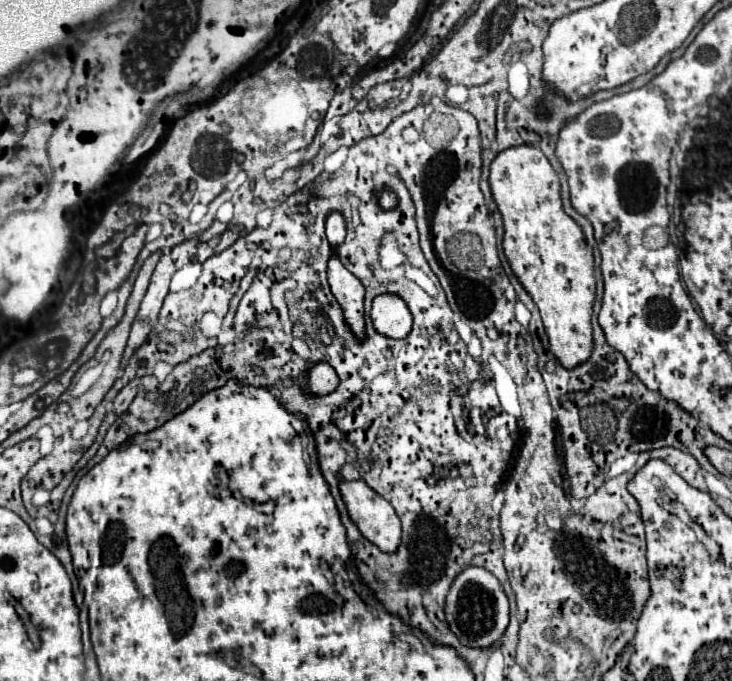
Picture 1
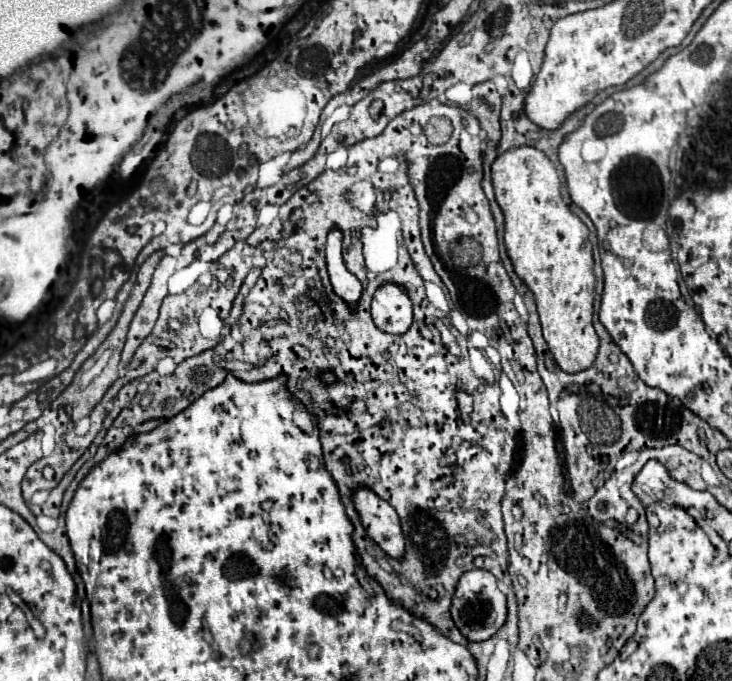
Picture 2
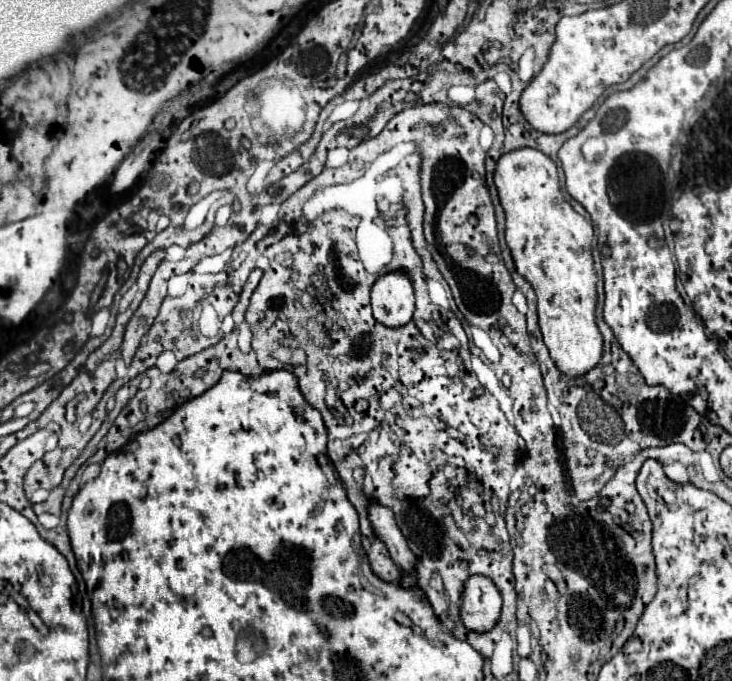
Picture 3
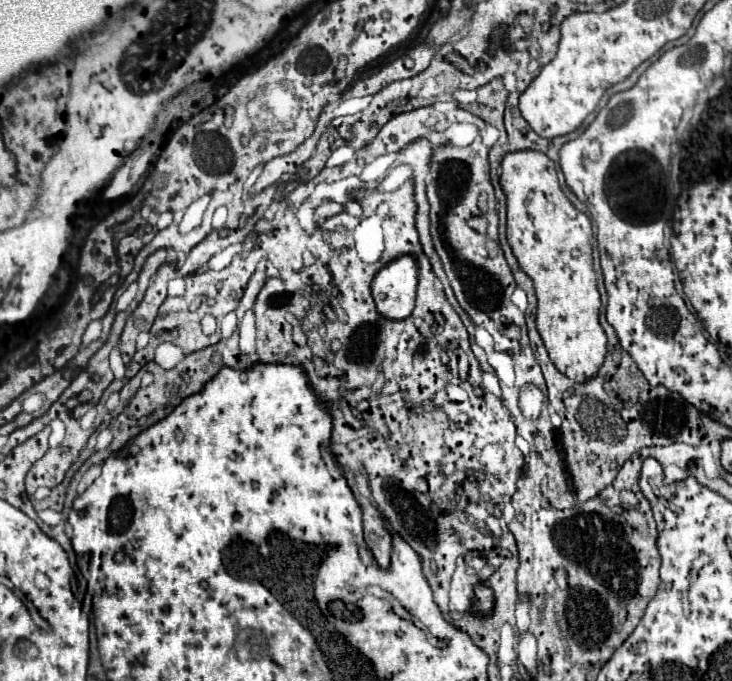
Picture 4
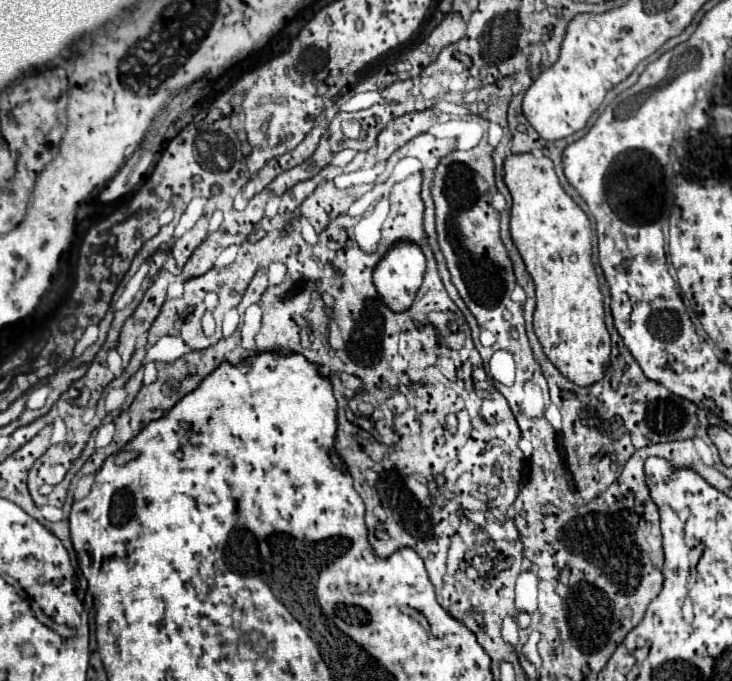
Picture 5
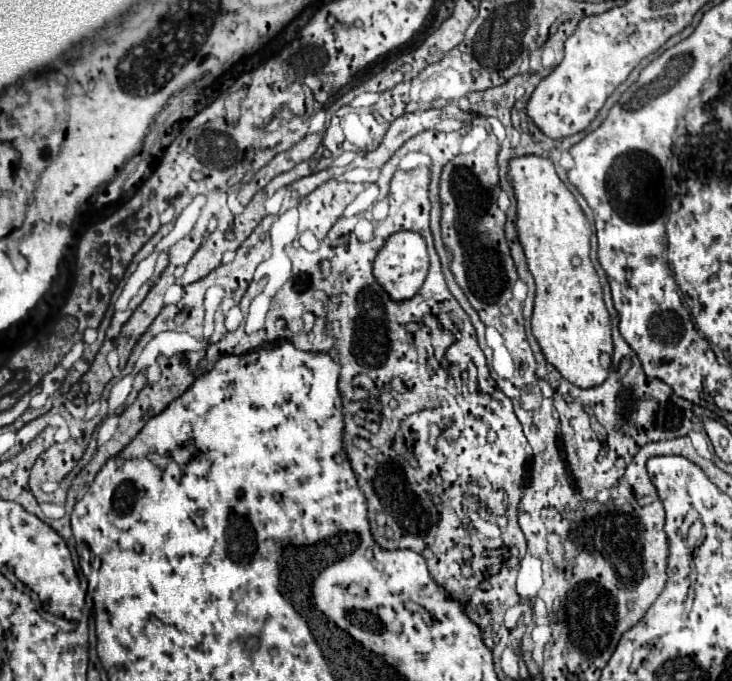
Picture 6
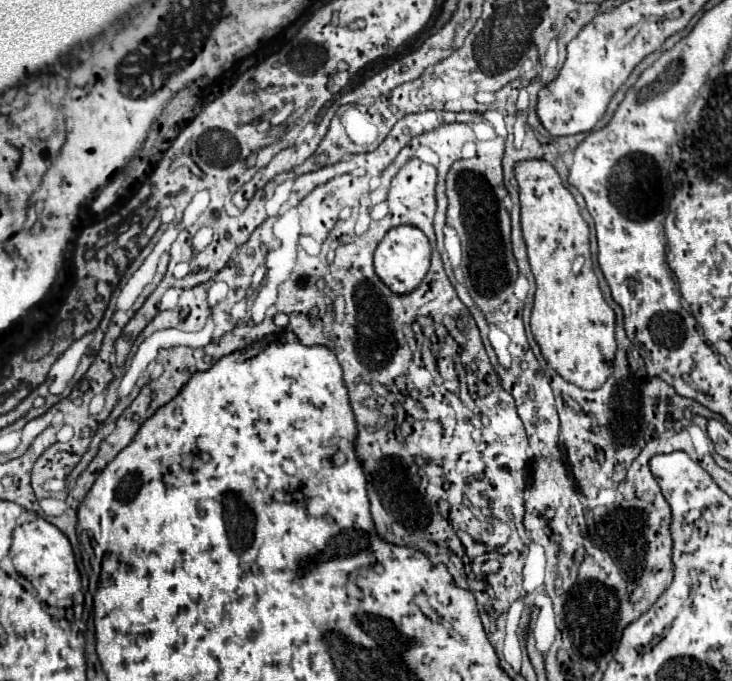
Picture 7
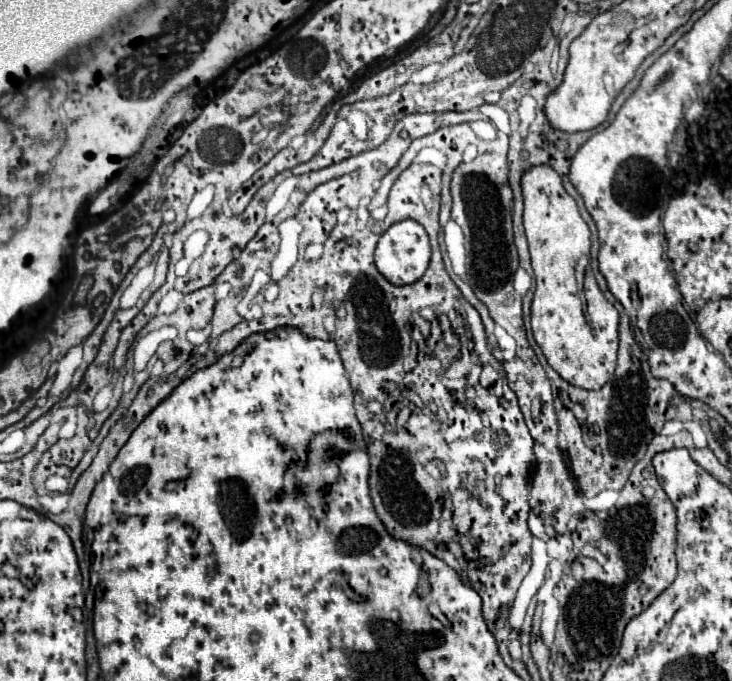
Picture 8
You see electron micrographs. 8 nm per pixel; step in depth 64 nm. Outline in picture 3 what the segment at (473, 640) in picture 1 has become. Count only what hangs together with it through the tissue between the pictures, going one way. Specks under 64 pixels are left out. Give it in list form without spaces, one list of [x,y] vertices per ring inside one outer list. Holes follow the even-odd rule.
[[[472,576],[464,584],[462,622],[468,630],[486,632],[498,622],[502,596],[494,582],[486,576]]]

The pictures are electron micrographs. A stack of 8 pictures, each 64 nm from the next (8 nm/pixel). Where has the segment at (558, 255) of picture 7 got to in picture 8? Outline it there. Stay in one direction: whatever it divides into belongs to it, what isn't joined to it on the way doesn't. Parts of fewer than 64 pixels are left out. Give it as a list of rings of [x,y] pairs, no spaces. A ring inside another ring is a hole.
[[[534,166],[522,176],[524,228],[536,276],[532,298],[532,332],[548,364],[570,384],[584,390],[600,390],[616,370],[618,310],[604,298],[596,278],[584,280],[584,298],[576,284],[574,268],[580,256],[590,252],[590,228],[578,212],[574,198],[562,186],[562,178],[550,166]]]

